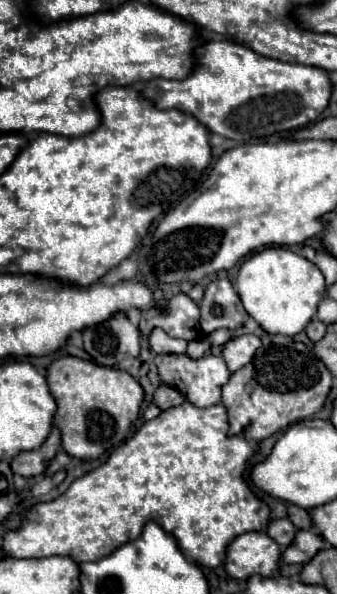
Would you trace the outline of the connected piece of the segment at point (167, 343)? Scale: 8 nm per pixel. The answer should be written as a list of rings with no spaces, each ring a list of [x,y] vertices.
[[[155,329],[151,333],[149,345],[151,345],[151,351],[155,351],[155,353],[185,353],[185,349],[187,349],[187,341],[173,339],[163,329]]]

